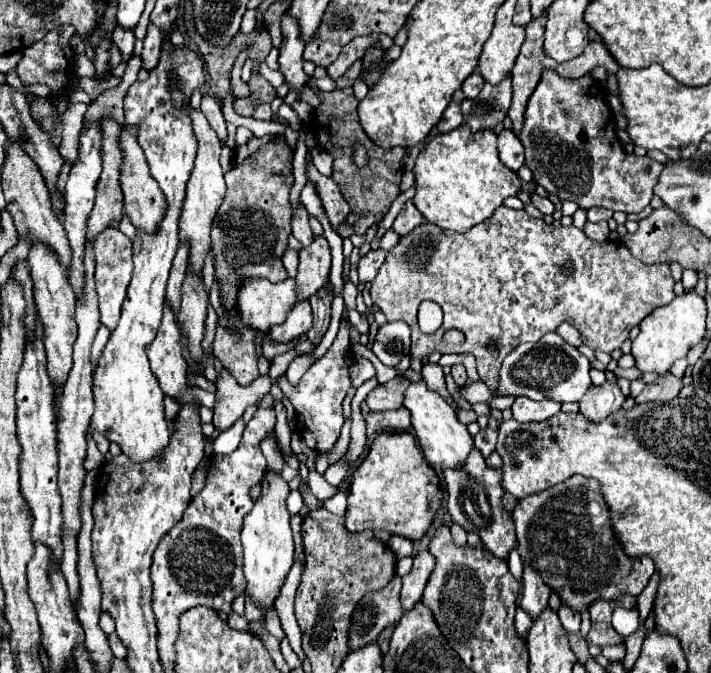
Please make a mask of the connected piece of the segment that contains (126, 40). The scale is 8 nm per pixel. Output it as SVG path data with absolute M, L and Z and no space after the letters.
M115 28L113 30L113 44L119 48L123 60L127 62L133 56L133 46L135 46L135 34L131 30Z

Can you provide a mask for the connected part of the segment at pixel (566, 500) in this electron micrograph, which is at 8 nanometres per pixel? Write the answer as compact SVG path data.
M573 476L555 488L527 496L519 502L513 496L503 494L503 508L513 512L511 516L515 522L517 552L523 564L541 574L545 584L559 594L563 606L569 606L577 612L589 610L591 630L587 634L587 644L607 646L623 642L623 636L611 626L613 606L609 602L615 602L625 594L639 596L655 568L651 558L629 560L623 554L621 544L615 540L613 530L609 528L609 510L597 484L597 480Z

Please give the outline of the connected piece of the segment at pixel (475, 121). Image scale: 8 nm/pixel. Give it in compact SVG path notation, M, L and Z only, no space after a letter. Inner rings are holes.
M501 80L501 84L489 84L485 82L481 94L471 102L461 102L461 112L465 118L465 124L477 132L479 128L495 128L495 124L503 122L507 116L509 104L511 104L511 80Z

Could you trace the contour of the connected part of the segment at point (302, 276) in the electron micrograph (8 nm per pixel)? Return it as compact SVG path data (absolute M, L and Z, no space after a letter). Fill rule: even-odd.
M315 238L309 248L299 250L299 274L297 274L297 302L309 300L329 280L331 250L325 238Z

